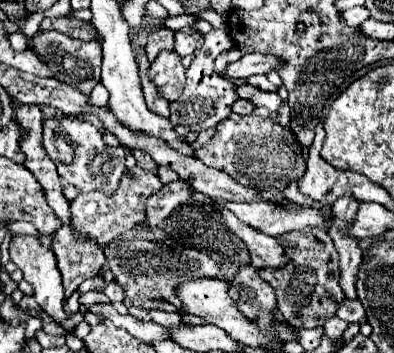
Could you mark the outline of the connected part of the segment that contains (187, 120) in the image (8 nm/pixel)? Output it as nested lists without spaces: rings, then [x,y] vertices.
[[[212,29],[209,33],[203,35],[203,44],[197,57],[193,59],[191,67],[187,69],[187,85],[177,101],[171,103],[171,115],[169,121],[173,125],[185,125],[191,131],[205,131],[209,127],[219,125],[225,117],[231,115],[233,103],[239,99],[237,95],[237,85],[229,79],[219,77],[214,70],[214,60],[223,51],[227,51],[234,45],[227,30]]]

